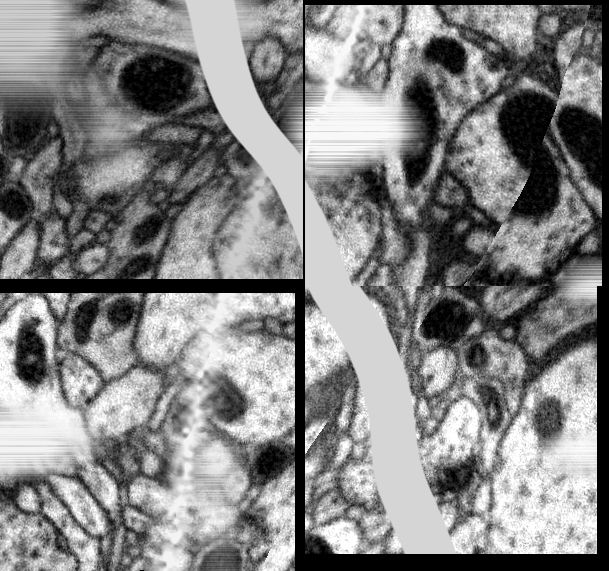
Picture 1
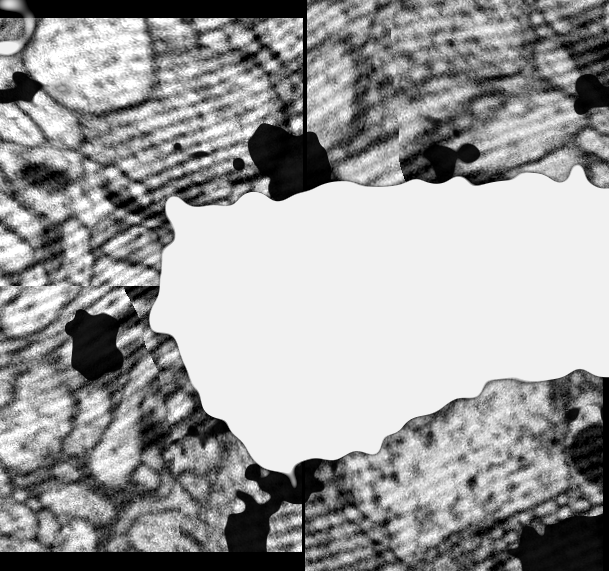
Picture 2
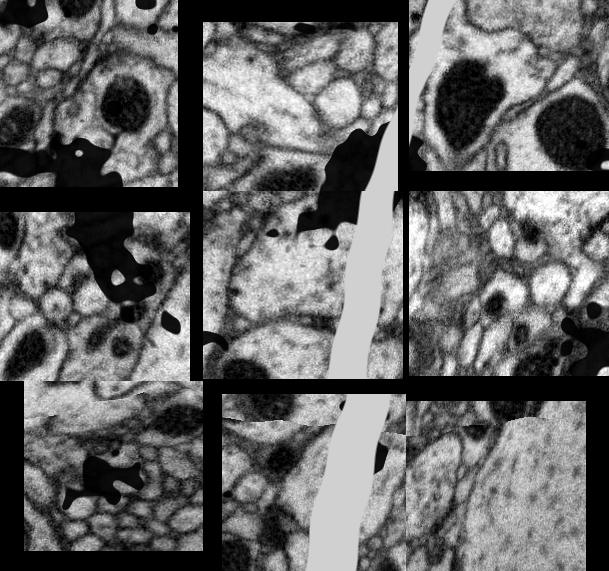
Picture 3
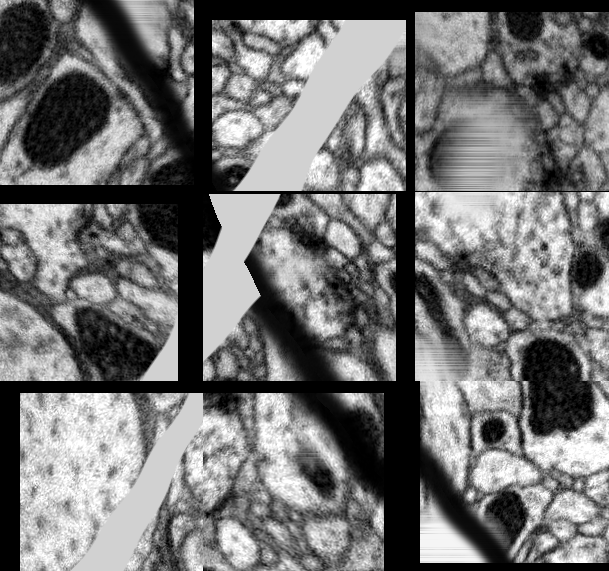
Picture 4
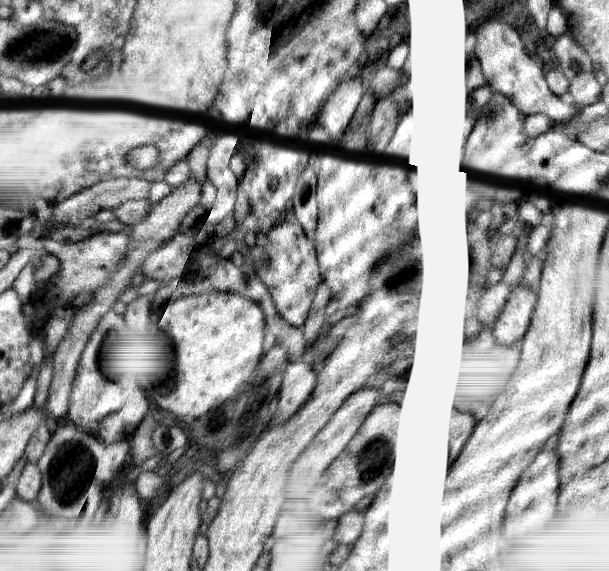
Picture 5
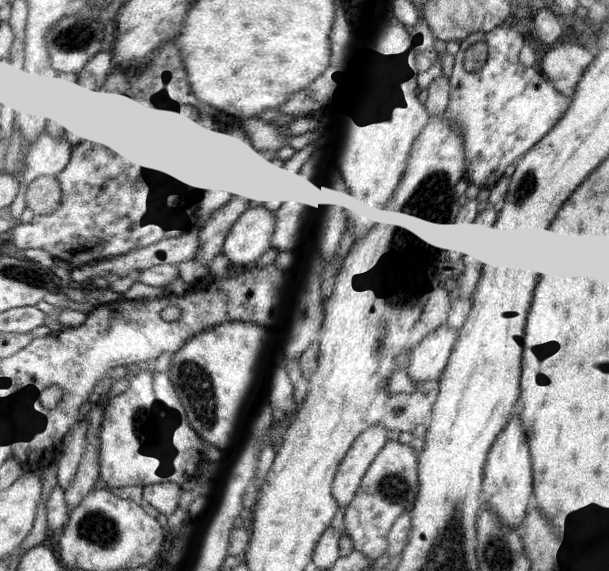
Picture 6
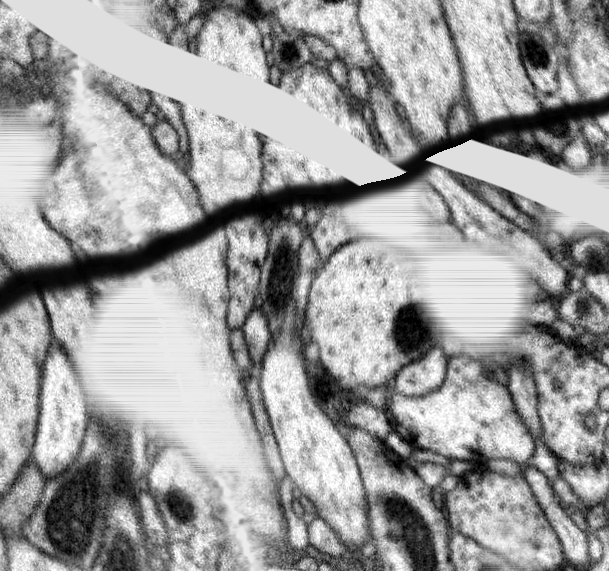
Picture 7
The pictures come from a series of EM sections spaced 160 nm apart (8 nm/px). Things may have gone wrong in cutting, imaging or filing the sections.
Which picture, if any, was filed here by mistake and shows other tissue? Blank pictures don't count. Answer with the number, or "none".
2

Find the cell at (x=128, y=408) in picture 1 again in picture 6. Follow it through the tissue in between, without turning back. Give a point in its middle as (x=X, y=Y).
(x=4, y=521)

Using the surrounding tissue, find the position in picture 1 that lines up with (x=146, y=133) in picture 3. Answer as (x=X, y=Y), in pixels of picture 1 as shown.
(x=180, y=119)

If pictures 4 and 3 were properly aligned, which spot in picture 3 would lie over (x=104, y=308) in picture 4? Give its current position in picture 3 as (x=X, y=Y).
(x=531, y=320)

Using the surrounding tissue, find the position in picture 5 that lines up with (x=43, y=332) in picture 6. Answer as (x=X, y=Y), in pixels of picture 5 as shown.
(x=15, y=283)

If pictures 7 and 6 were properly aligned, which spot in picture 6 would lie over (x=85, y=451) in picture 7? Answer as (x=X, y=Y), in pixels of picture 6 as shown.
(x=484, y=459)

